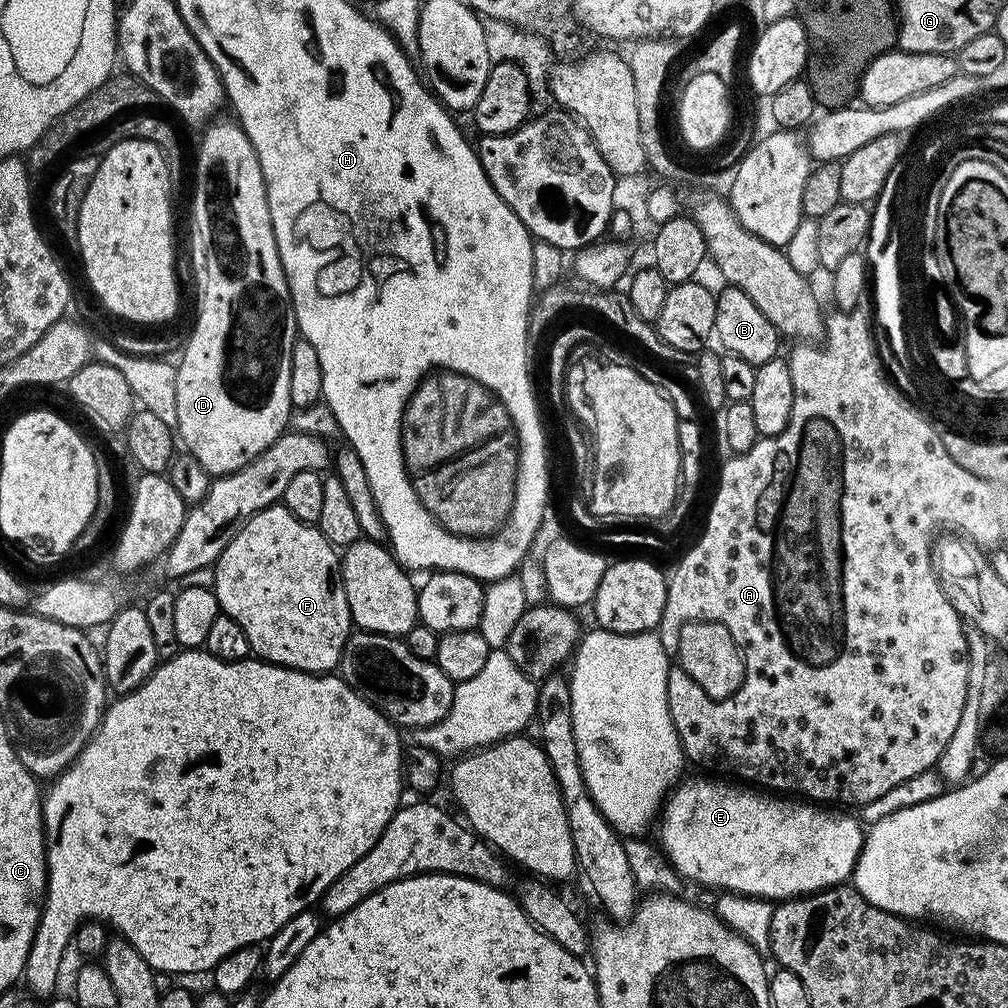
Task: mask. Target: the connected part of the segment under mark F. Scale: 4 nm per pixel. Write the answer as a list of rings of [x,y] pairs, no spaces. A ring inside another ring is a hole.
[[[283,503],[272,504],[269,508],[262,509],[261,512],[254,514],[250,519],[242,524],[237,534],[231,542],[221,552],[221,556],[215,560],[214,571],[216,570],[216,584],[214,583],[214,591],[220,610],[223,615],[234,618],[234,622],[238,622],[238,626],[242,626],[242,634],[246,634],[246,642],[250,642],[253,653],[259,659],[267,662],[272,666],[281,668],[297,668],[299,672],[305,674],[328,674],[339,665],[342,658],[342,650],[346,646],[349,636],[354,631],[352,615],[350,614],[350,606],[346,602],[346,590],[344,583],[340,581],[340,556],[337,549],[332,547],[326,537],[320,532],[319,527],[315,524],[307,524],[298,518],[294,518],[294,514],[290,514],[290,510],[285,508]]]

